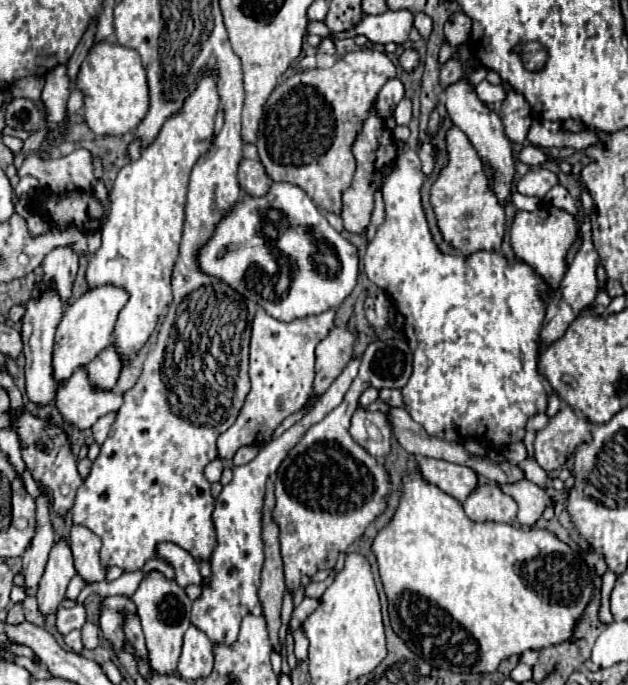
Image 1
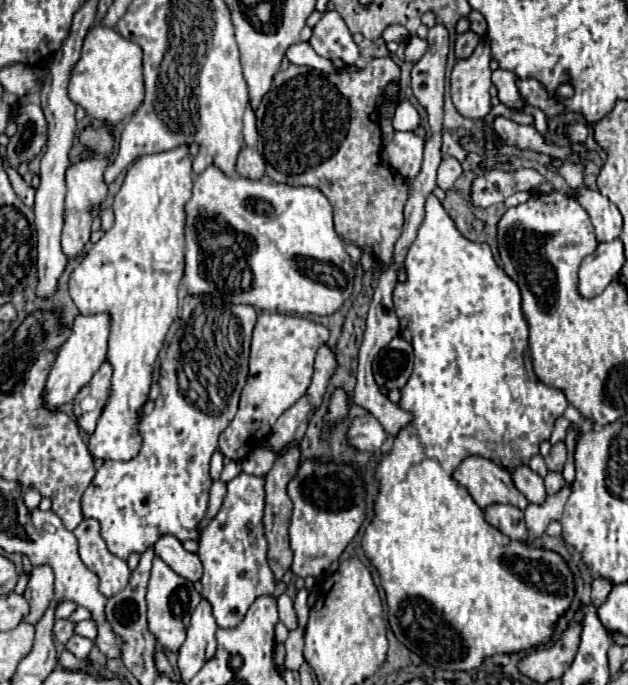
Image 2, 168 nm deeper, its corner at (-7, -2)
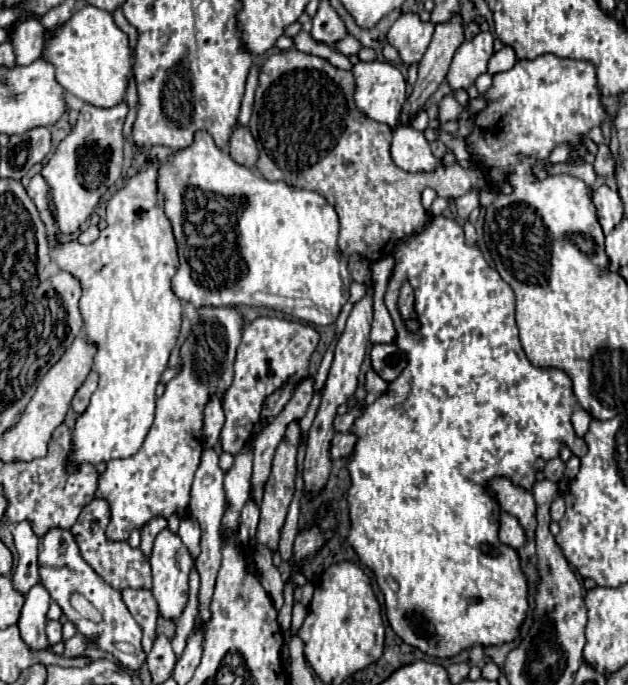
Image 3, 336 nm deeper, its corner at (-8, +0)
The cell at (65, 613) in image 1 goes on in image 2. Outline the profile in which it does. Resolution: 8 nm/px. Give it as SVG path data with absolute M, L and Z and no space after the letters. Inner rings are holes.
M58 620L54 626L54 636L64 644L74 636L74 626L76 626L76 622L72 622L72 620Z

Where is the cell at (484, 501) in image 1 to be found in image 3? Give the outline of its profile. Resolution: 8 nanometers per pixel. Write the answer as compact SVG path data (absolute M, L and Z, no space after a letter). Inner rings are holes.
M507 512L501 514L501 528L499 528L499 540L515 550L519 550L525 544L525 532L517 524L515 516L509 516Z

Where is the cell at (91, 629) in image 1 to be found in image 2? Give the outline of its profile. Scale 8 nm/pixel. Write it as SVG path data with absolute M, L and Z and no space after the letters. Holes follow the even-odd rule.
M84 620L84 622L78 622L76 624L76 630L74 632L80 634L80 636L90 638L94 642L96 640L96 634L98 634L98 628L96 628L96 624L92 620Z

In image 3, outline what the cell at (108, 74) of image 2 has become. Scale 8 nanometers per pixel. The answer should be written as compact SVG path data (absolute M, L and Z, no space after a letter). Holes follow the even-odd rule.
M85 4L75 10L65 24L45 30L41 56L55 66L57 82L83 102L99 108L111 108L125 98L133 52L129 48L127 34L117 28L113 16L107 10Z

